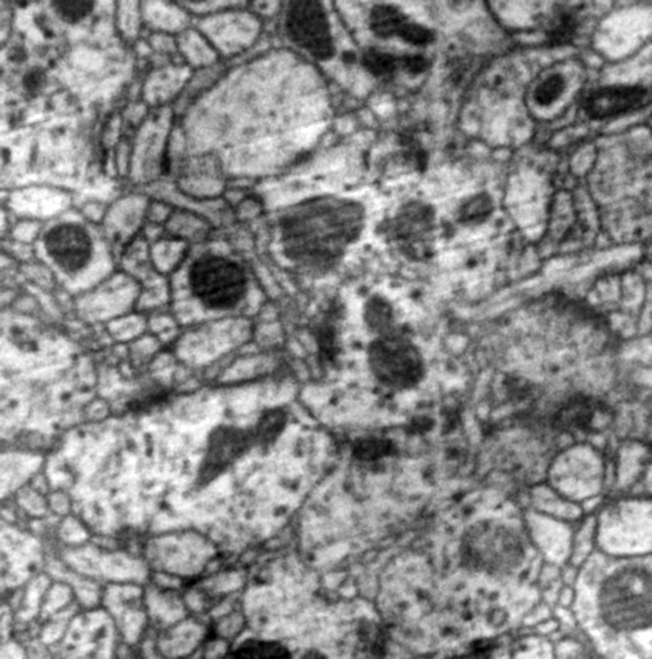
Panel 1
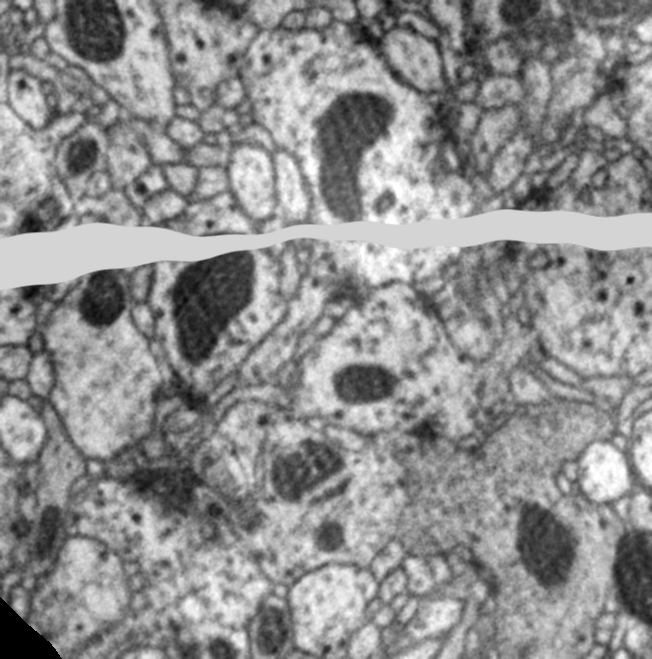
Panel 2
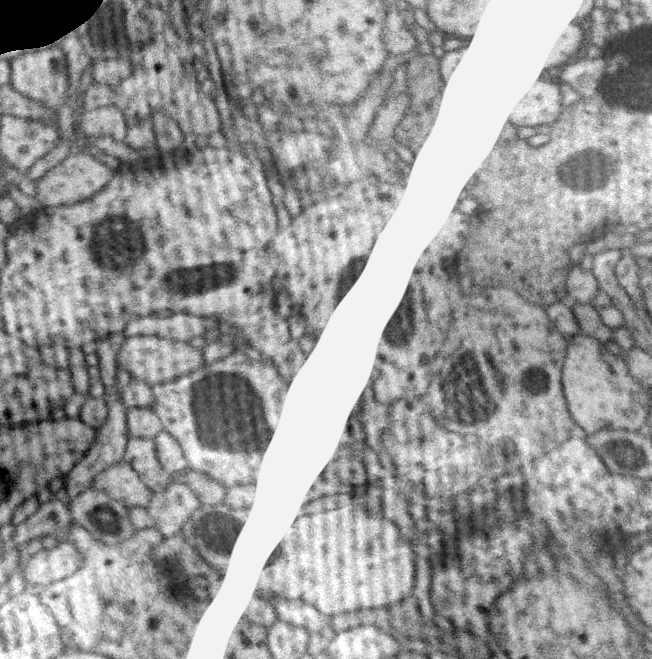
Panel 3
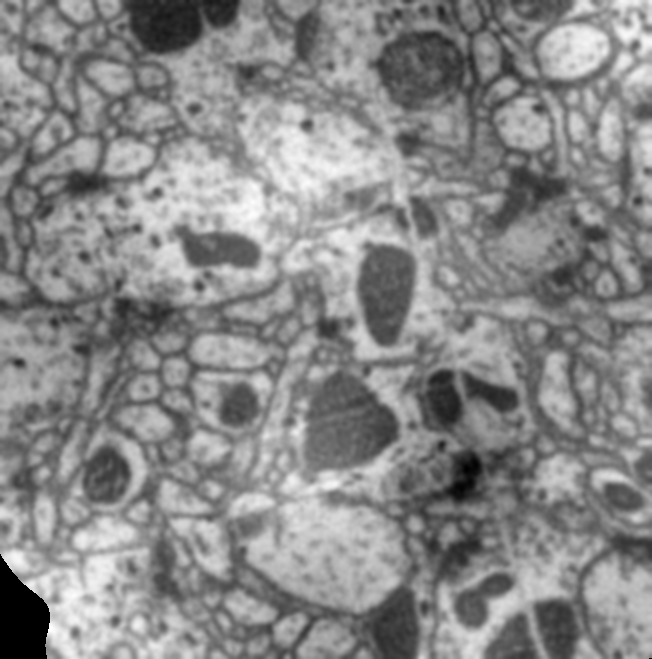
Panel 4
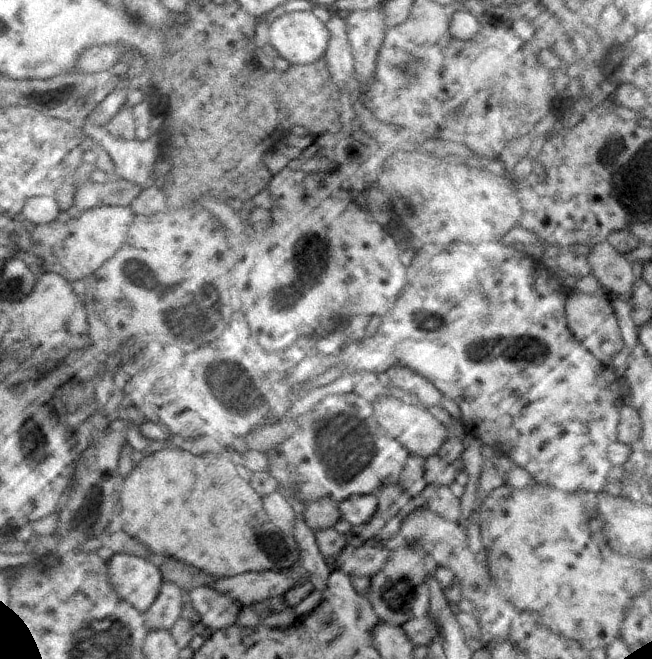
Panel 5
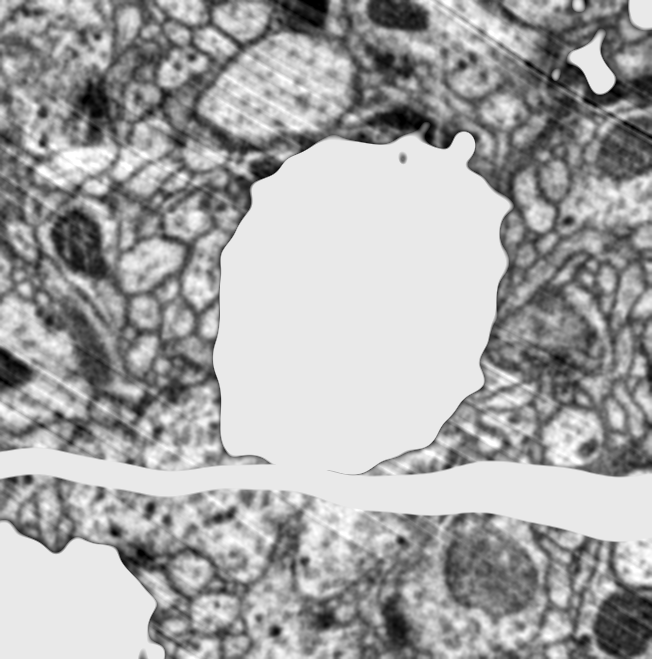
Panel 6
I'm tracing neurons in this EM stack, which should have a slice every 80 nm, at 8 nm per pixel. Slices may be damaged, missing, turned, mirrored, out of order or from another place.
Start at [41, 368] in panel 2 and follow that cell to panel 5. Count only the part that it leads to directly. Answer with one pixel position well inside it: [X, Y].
[249, 589]

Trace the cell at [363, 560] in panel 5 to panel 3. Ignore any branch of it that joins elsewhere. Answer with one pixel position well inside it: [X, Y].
[120, 483]

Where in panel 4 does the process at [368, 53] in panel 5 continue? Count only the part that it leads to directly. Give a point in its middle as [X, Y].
[488, 59]

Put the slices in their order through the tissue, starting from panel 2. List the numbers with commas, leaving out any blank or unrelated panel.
2, 3, 5, 1, 4, 6

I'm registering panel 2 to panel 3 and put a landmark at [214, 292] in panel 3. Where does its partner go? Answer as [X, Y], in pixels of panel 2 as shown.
[336, 218]

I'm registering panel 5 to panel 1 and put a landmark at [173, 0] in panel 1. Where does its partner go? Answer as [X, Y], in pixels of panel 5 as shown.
[140, 642]

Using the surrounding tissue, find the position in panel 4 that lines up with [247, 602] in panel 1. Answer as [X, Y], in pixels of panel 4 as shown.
[173, 91]

